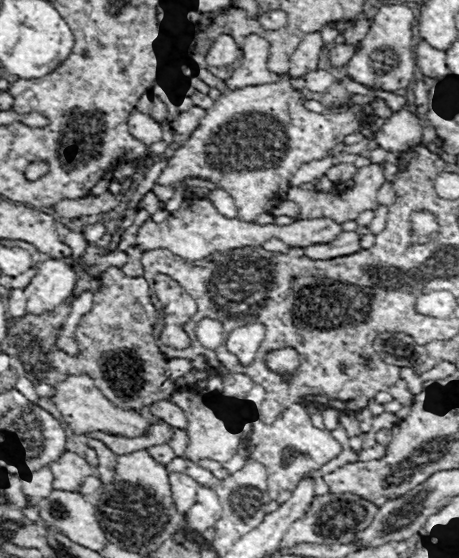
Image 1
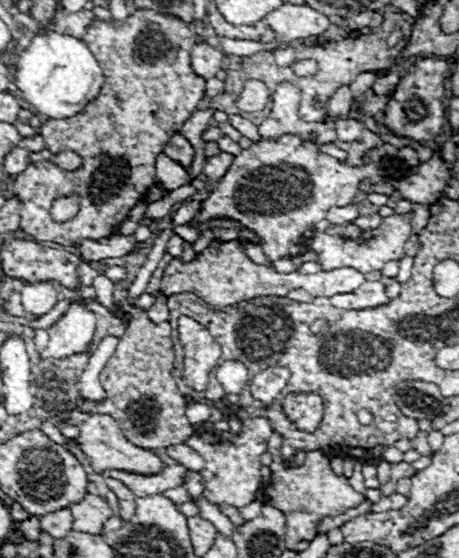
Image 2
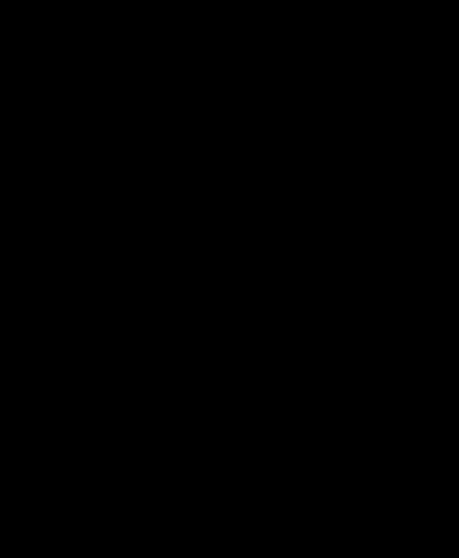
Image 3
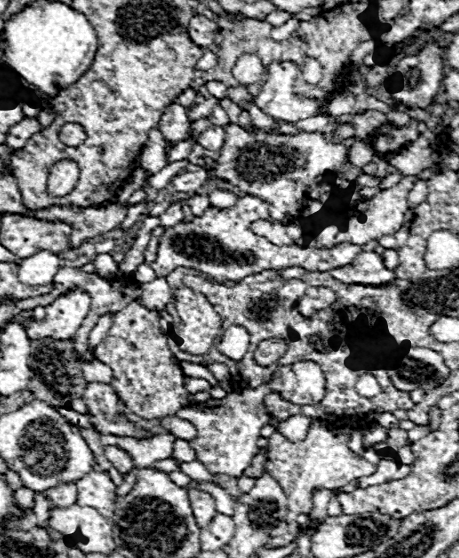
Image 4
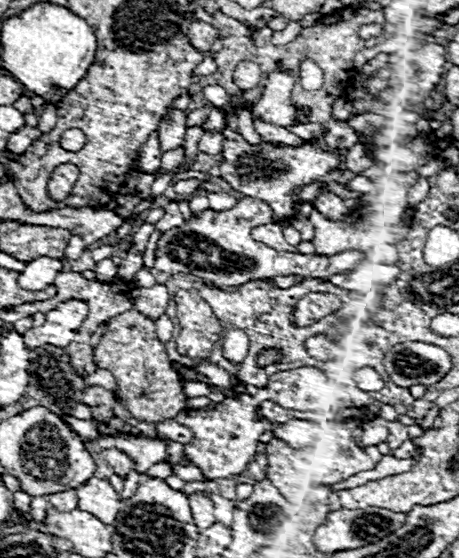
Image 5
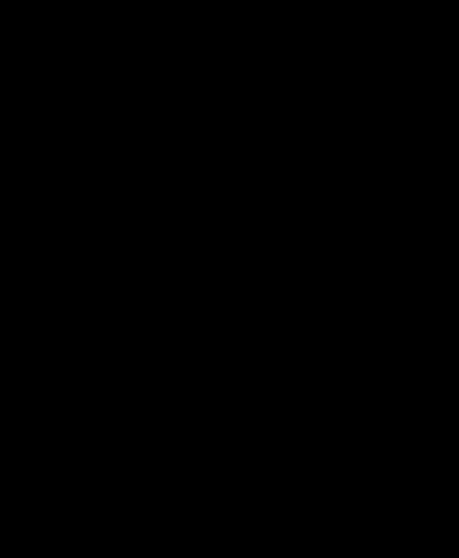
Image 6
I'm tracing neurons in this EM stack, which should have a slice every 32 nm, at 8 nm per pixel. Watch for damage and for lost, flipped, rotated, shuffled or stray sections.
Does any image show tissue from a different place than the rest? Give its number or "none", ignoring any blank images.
none

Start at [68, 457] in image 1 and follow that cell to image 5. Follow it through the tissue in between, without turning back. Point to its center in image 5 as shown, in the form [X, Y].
[98, 496]

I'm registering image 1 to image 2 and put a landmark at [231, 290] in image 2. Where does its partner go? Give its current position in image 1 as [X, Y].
[206, 245]

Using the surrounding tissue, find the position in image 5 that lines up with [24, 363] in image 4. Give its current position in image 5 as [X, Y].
[23, 368]

